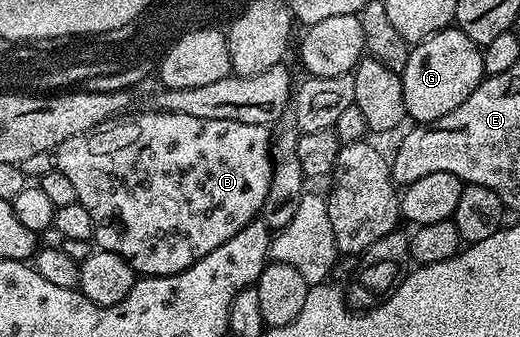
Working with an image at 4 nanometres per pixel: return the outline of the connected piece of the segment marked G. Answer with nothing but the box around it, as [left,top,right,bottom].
[401,25,483,125]

